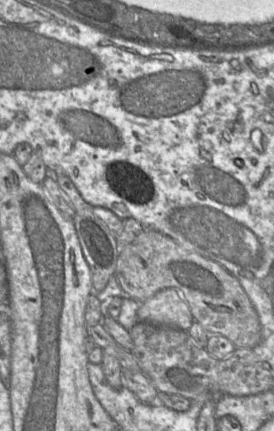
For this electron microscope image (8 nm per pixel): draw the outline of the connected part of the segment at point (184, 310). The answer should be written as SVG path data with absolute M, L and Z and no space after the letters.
M166 288L139 303L138 320L189 330L194 318L182 295L173 288Z

